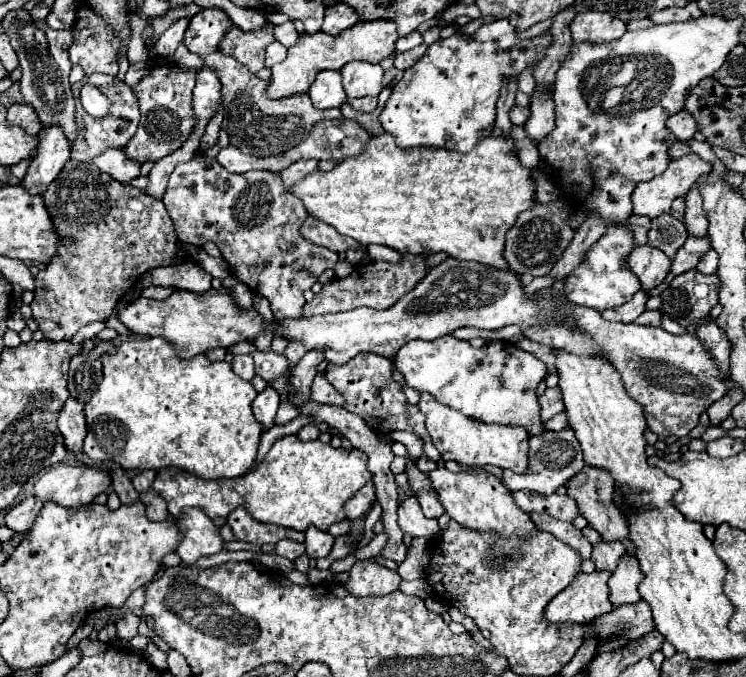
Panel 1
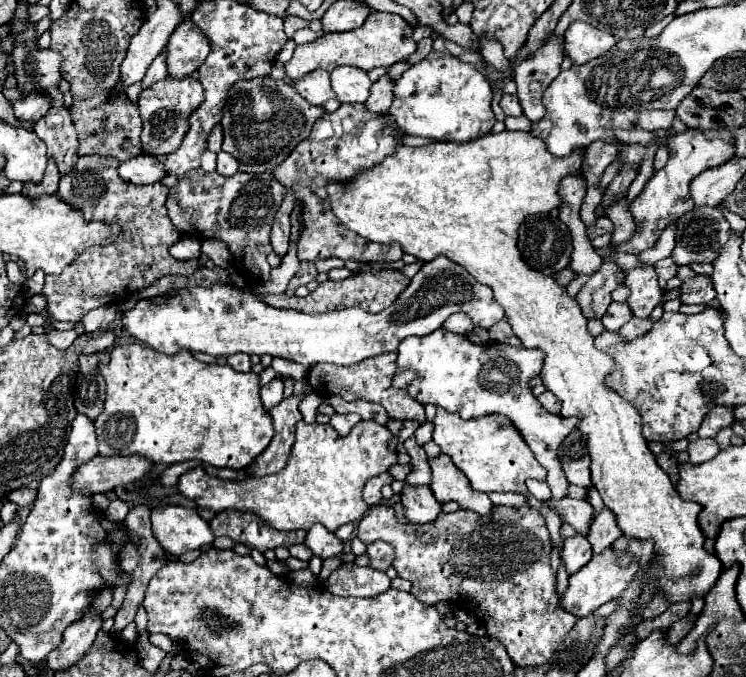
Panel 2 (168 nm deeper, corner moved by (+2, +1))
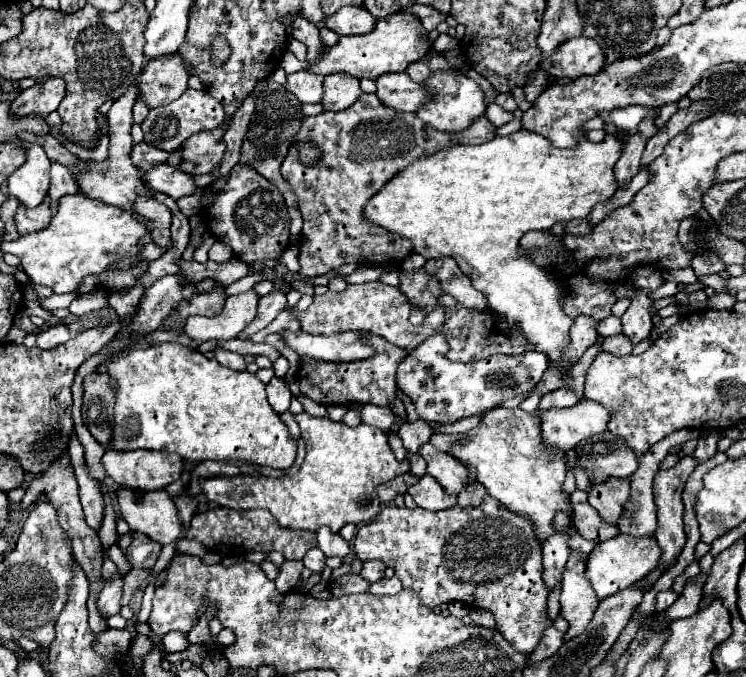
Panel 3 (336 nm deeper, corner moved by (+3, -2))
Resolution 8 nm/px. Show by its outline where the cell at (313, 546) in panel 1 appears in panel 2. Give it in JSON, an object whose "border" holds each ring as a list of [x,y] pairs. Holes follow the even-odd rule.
{"border":[[[315,524],[309,532],[307,532],[307,540],[305,544],[313,550],[315,556],[319,558],[335,558],[343,552],[343,542],[333,534],[329,532],[323,524]]]}

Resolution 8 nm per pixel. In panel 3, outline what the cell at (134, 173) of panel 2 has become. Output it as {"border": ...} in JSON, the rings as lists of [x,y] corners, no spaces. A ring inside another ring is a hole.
{"border":[[[168,163],[156,165],[150,171],[146,171],[142,175],[142,181],[152,189],[152,191],[160,191],[164,195],[170,195],[172,199],[180,199],[184,195],[190,195],[194,191],[194,183],[192,177],[182,173],[178,167],[172,167]]]}

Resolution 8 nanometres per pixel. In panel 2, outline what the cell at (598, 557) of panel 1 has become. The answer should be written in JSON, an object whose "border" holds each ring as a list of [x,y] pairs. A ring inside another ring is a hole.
{"border":[[[603,508],[593,524],[591,524],[591,532],[589,532],[589,542],[593,546],[593,552],[601,552],[603,548],[609,548],[619,536],[621,536],[621,528],[617,526],[617,518],[613,516],[613,512],[609,508]]]}

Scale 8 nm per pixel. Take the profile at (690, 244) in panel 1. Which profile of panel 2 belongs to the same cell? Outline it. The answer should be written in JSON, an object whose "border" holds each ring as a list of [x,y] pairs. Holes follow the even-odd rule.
{"border":[[[695,206],[677,220],[673,260],[683,266],[691,262],[713,262],[729,240],[729,222],[721,208]]]}

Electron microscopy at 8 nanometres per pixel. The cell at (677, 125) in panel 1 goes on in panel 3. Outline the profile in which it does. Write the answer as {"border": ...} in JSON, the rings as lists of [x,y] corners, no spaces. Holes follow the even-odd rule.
{"border":[[[632,105],[632,107],[624,107],[624,109],[616,109],[610,115],[608,113],[600,113],[600,117],[604,121],[610,119],[610,123],[614,123],[622,133],[626,135],[636,135],[638,123],[646,117],[656,117],[658,109],[652,107],[644,107],[644,105]]]}

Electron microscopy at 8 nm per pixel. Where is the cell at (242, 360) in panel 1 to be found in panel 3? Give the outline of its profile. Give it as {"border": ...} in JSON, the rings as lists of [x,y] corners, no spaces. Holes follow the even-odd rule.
{"border":[[[216,349],[216,361],[220,365],[236,369],[236,371],[244,371],[246,369],[244,357],[240,353],[232,353],[232,351],[226,351],[226,349]]]}

